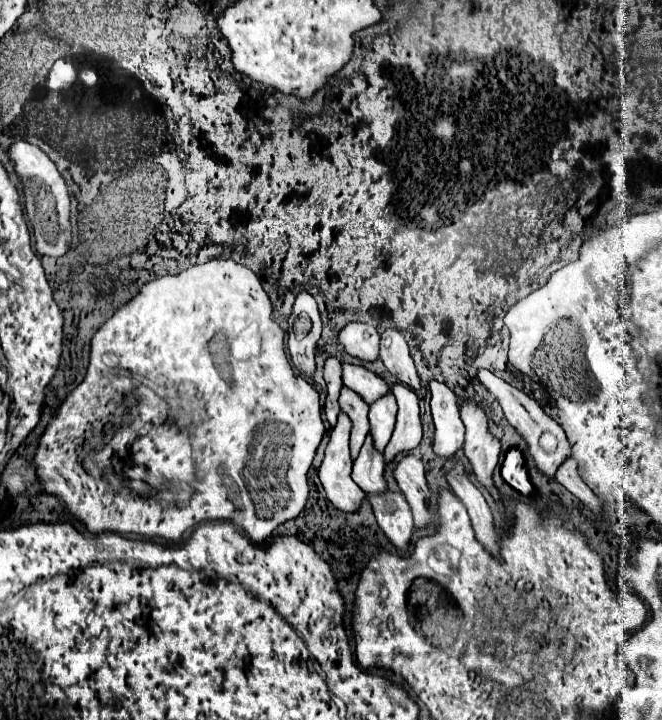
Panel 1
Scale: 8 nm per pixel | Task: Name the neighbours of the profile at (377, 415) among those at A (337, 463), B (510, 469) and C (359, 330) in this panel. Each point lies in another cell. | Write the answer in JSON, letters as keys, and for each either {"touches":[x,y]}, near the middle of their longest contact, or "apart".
{"A":"apart","B":"apart","C":"apart"}

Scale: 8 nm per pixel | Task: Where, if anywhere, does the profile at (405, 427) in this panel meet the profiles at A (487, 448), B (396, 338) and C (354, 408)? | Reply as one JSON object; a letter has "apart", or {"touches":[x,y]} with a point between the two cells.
{"A":"apart","B":{"touches":[408,385]},"C":"apart"}

